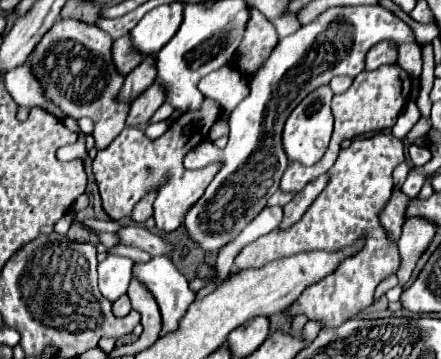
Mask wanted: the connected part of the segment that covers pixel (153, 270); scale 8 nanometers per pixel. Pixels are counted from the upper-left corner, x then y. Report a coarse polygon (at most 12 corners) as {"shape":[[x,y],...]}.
{"shape":[[168,255],[134,263],[132,273],[154,295],[176,329],[196,295]]}

